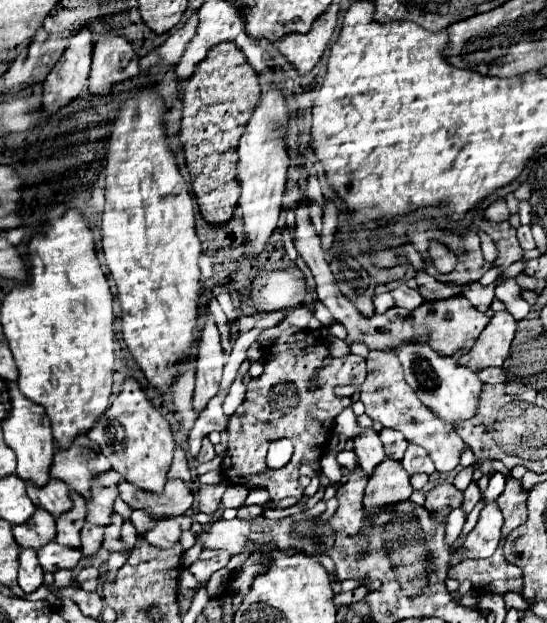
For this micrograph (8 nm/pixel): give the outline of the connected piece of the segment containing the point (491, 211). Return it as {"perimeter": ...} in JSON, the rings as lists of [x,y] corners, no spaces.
{"perimeter":[[[496,199],[494,203],[490,203],[490,205],[486,207],[484,215],[486,215],[486,219],[490,219],[490,221],[506,221],[506,219],[510,217],[510,211],[508,211],[504,199]]]}

